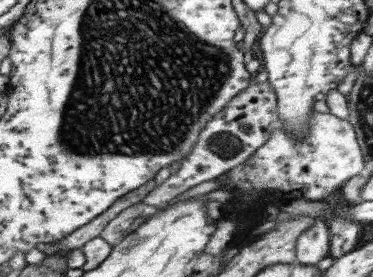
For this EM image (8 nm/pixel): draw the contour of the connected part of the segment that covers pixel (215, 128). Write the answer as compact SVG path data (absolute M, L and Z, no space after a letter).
M268 80L262 83L254 81L253 85L249 85L243 93L239 93L223 111L219 111L211 123L207 123L207 127L199 133L199 141L197 141L195 149L181 162L179 170L172 173L167 181L164 181L151 191L142 203L145 203L145 206L153 207L161 205L161 203L167 203L167 201L172 201L179 197L181 193L185 193L189 189L202 185L203 183L219 179L223 175L228 174L231 169L246 163L253 156L253 153L263 147L269 141L269 138L271 138L271 134L274 131L271 125L277 120L277 115L278 95L272 84Z

